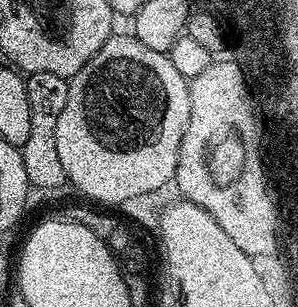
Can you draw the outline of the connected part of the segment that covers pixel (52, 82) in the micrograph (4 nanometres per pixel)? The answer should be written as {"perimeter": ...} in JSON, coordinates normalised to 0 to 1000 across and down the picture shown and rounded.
{"perimeter":[[[97,235],[84,248],[94,290],[94,355],[107,368],[107,410],[94,459],[70,479],[81,564],[94,564],[104,612],[141,622],[181,622],[205,596],[225,593],[215,537],[201,537],[201,508],[188,502],[188,394],[201,394],[201,365],[228,332],[235,274],[225,248],[188,238]]]}

